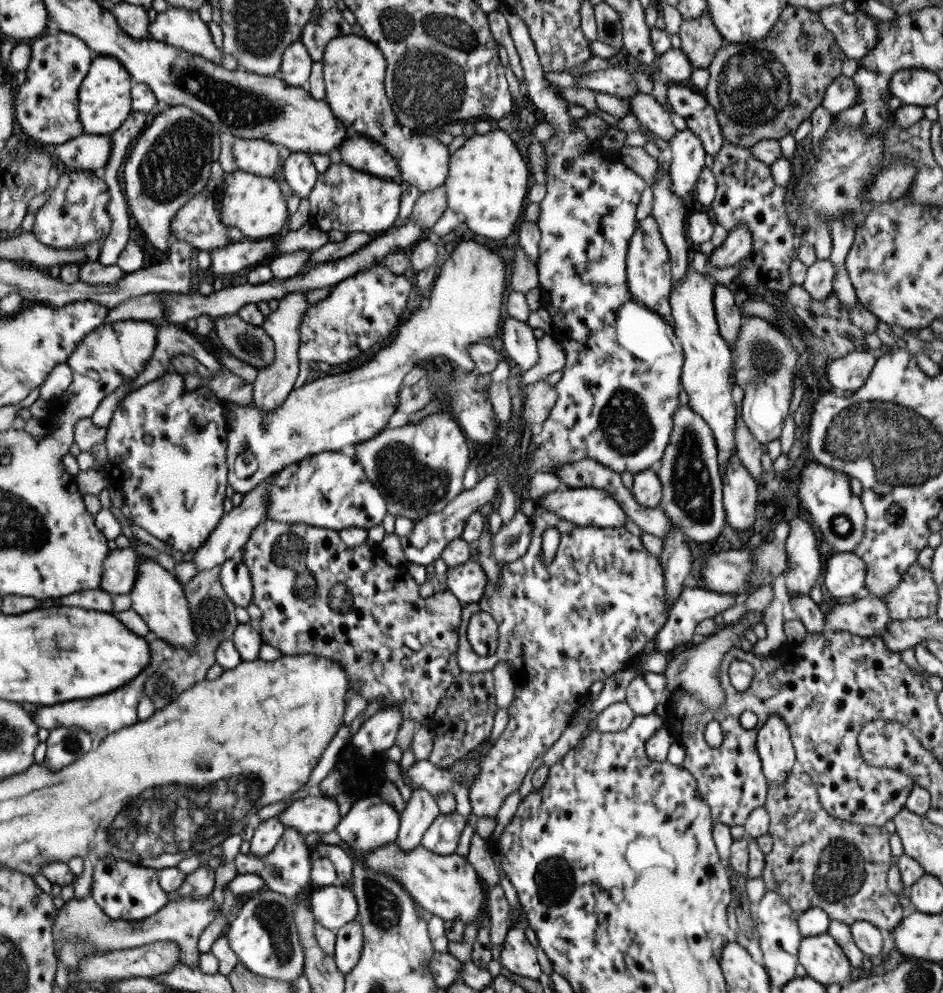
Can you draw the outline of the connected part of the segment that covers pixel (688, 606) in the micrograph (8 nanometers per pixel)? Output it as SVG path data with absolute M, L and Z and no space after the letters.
M685 587L670 606L662 627L655 633L656 643L653 651L661 651L671 655L679 648L688 645L691 636L695 632L696 624L701 622L701 620L712 618L715 614L721 614L729 606L733 606L737 595L741 596L741 600L743 601L748 594L718 593L701 587Z

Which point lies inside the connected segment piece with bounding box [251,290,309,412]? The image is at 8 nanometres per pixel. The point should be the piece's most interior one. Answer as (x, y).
(270, 386)

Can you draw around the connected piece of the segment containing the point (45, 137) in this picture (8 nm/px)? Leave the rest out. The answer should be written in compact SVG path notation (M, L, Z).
M59 31L55 36L41 35L30 46L30 59L25 68L25 80L13 97L15 120L29 143L54 147L76 136L83 129L78 119L77 93L89 70L93 52L72 34Z

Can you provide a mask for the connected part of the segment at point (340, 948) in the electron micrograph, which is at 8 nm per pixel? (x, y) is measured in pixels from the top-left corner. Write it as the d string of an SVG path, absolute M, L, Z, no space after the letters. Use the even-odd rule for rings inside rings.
M355 917L351 922L341 926L335 931L333 955L335 966L341 974L350 972L361 955L361 924Z

